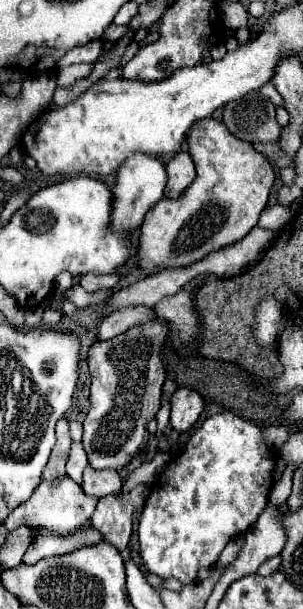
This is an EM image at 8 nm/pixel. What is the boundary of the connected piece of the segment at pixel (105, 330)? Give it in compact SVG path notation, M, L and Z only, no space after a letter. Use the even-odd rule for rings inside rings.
M126 307L126 309L118 309L114 313L110 313L108 317L104 317L104 321L100 323L100 329L98 329L98 339L110 339L110 337L116 337L120 331L126 331L128 327L144 321L144 319L150 319L150 315L154 315L148 309L144 307Z

